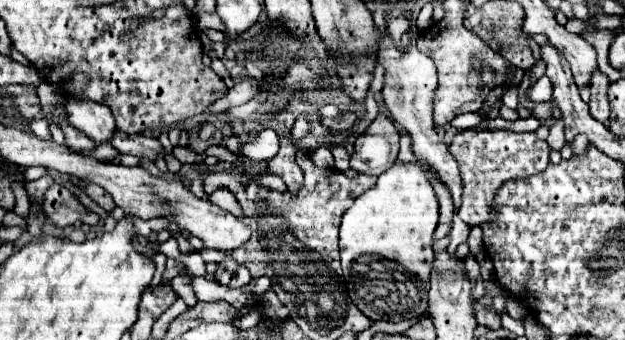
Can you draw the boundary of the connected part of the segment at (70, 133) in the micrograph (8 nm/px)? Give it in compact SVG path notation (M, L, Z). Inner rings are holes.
M62 121L62 129L64 129L64 135L66 135L66 145L70 145L72 149L82 151L82 149L94 149L96 147L94 141L90 141L86 135L82 135L74 127L70 127L68 121Z

